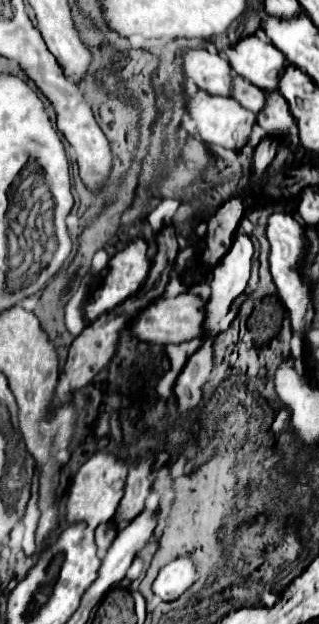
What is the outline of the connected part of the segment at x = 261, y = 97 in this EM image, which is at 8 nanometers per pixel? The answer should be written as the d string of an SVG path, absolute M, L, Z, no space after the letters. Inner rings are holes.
M241 76L235 78L233 82L233 98L247 110L251 112L259 112L265 108L265 100L267 100L267 92L261 88L255 88L253 84L249 84L247 80L243 80Z

